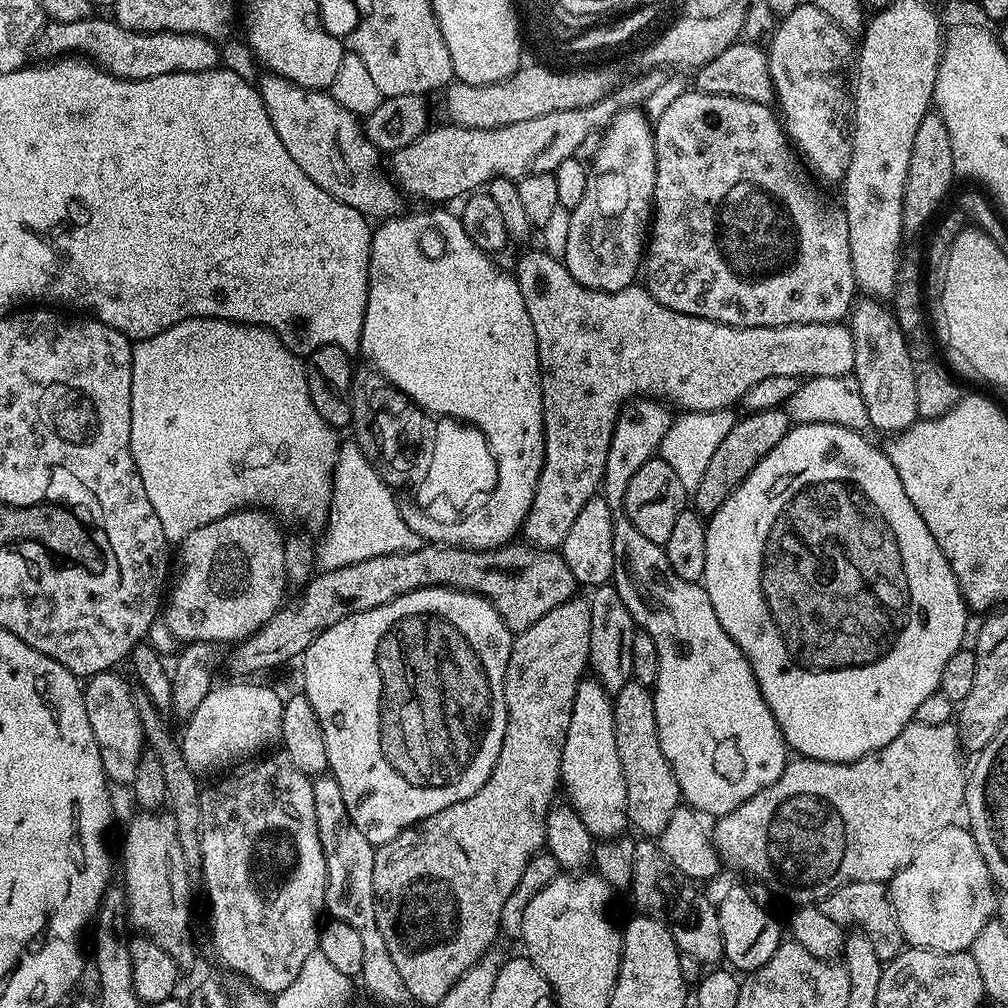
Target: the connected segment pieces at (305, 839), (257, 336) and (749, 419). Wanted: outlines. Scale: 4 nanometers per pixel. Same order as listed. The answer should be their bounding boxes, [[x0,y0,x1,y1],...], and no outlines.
[[200,754,326,994],[130,318,341,542],[694,407,794,518]]

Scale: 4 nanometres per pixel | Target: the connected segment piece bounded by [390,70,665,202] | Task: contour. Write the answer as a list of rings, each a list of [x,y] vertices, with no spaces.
[[[648,70],[640,75],[644,76],[629,84],[621,83],[606,98],[590,106],[542,114],[542,118],[530,118],[530,122],[514,122],[497,128],[463,128],[450,123],[445,123],[444,128],[429,127],[416,141],[391,153],[391,179],[401,193],[408,195],[409,192],[420,200],[444,202],[440,200],[459,201],[483,189],[499,176],[517,181],[530,174],[555,173],[559,164],[579,153],[576,151],[591,132],[607,129],[616,113],[643,106],[650,94],[662,86],[665,77],[660,70]]]

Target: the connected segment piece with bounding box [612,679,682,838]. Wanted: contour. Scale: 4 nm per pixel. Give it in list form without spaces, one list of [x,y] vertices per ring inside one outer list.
[[[631,679],[614,693],[614,734],[618,742],[618,762],[622,762],[622,774],[626,778],[628,818],[631,827],[648,838],[658,838],[670,822],[670,814],[681,807],[680,787],[662,754],[662,742],[658,742],[658,722],[654,718],[652,688],[642,686]]]

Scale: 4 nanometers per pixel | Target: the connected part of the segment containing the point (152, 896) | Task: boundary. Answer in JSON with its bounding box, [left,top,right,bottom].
[122,810,196,969]

